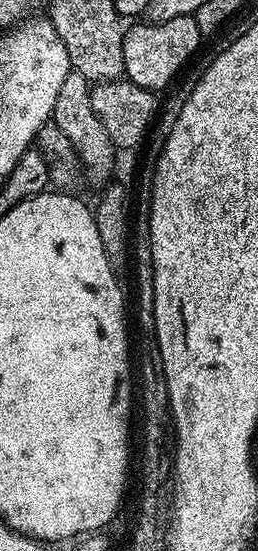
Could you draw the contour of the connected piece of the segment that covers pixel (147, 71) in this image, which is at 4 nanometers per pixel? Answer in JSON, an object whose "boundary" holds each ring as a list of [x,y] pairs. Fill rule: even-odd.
{"boundary":[[[194,16],[164,22],[148,21],[147,26],[126,27],[124,36],[124,71],[128,81],[152,92],[160,92],[175,78],[175,73],[190,60],[199,46],[201,35]]]}

